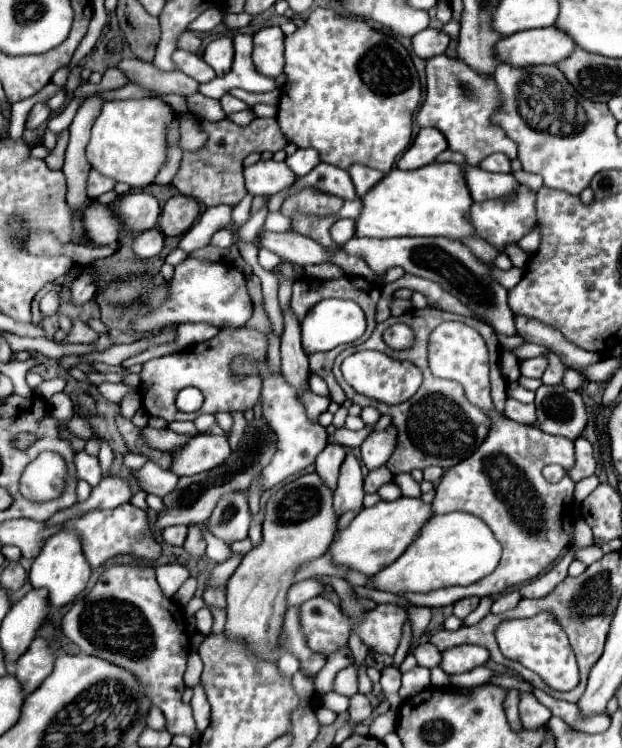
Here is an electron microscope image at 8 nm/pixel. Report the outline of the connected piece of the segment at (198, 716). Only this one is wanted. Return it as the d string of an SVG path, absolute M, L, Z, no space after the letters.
M198 684L194 686L194 698L192 698L192 710L194 710L194 720L196 720L196 728L200 732L206 730L208 722L210 722L210 706L204 694L204 688Z

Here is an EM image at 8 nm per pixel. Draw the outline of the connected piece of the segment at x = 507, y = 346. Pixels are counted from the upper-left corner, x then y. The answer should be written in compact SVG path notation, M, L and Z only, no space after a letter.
M498 334L498 342L504 350L514 350L516 346L520 348L524 344L524 340L520 336L504 336L504 334Z

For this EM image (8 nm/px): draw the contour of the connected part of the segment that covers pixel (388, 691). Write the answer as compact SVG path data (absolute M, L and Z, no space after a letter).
M390 666L386 670L382 670L382 678L380 678L380 684L382 684L382 690L390 702L392 708L398 708L402 704L400 696L398 696L398 688L400 688L400 670Z

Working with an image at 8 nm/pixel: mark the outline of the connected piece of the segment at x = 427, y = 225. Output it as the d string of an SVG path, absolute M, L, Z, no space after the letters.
M432 162L424 168L416 170L400 170L394 168L388 172L376 186L372 186L364 196L362 196L362 212L354 220L356 222L356 232L354 236L358 238L394 238L394 236L446 236L446 238L456 238L462 240L464 236L472 236L472 224L468 222L468 210L472 206L472 198L466 186L466 180L462 176L462 166L446 162L438 164Z

